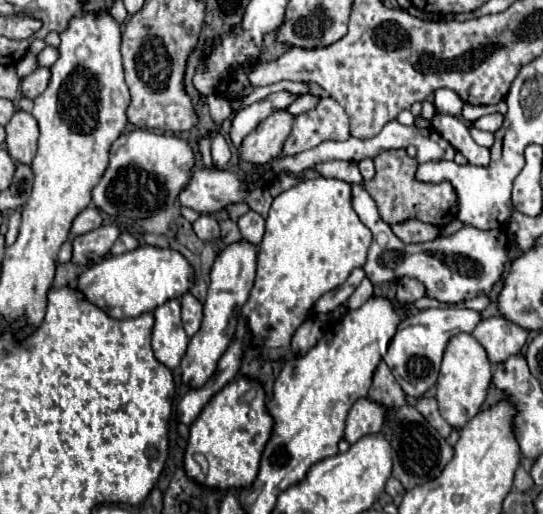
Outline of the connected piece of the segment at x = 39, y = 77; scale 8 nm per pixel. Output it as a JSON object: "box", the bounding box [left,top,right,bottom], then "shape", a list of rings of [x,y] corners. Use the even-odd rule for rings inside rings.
{"box":[21,68,51,98],"shape":[[[37,68],[35,72],[31,72],[27,78],[21,80],[21,92],[23,92],[23,96],[27,96],[27,98],[39,96],[47,88],[49,78],[51,78],[49,68]]]}

